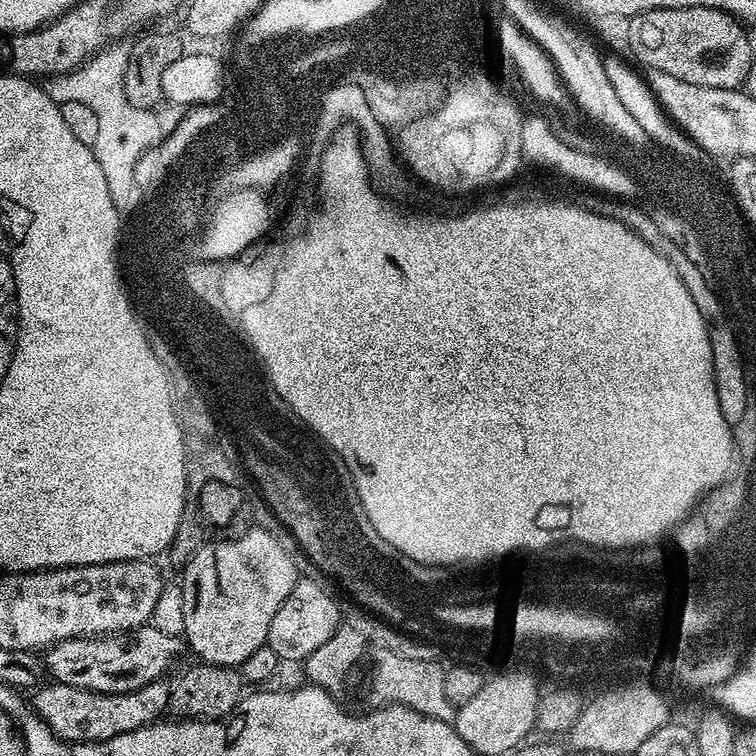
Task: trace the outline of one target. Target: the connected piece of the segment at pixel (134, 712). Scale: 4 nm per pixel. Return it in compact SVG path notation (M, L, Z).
M167 679L155 680L133 692L111 696L48 682L35 689L34 711L61 741L97 744L159 721L168 712L172 687Z

